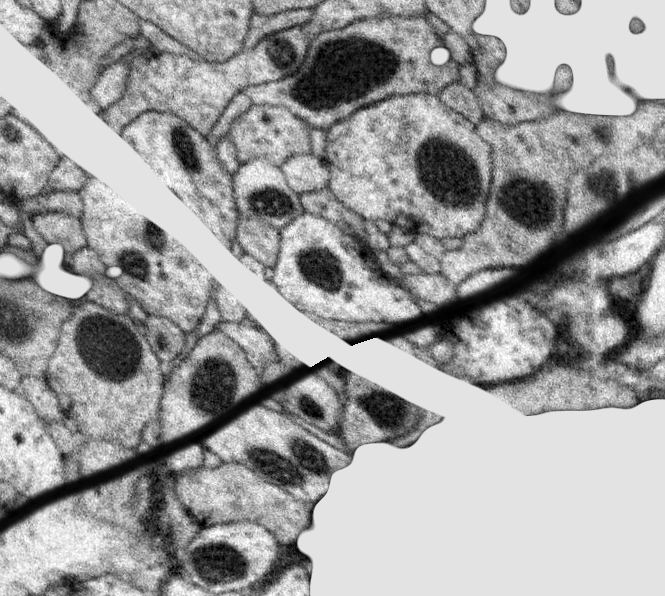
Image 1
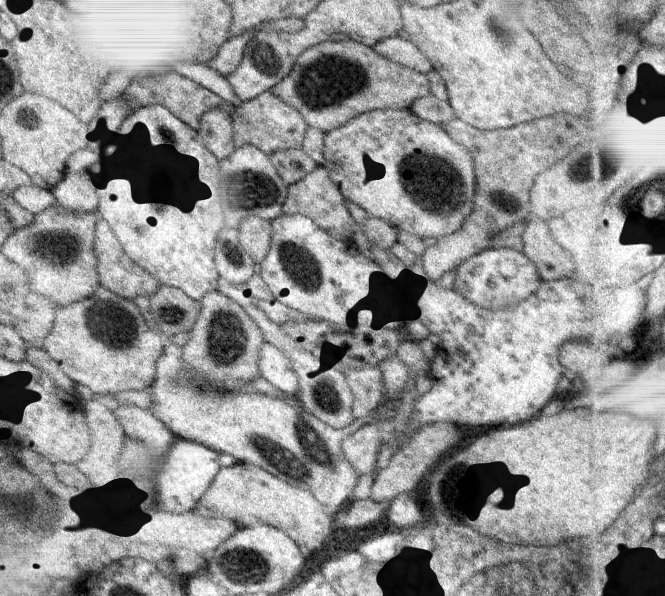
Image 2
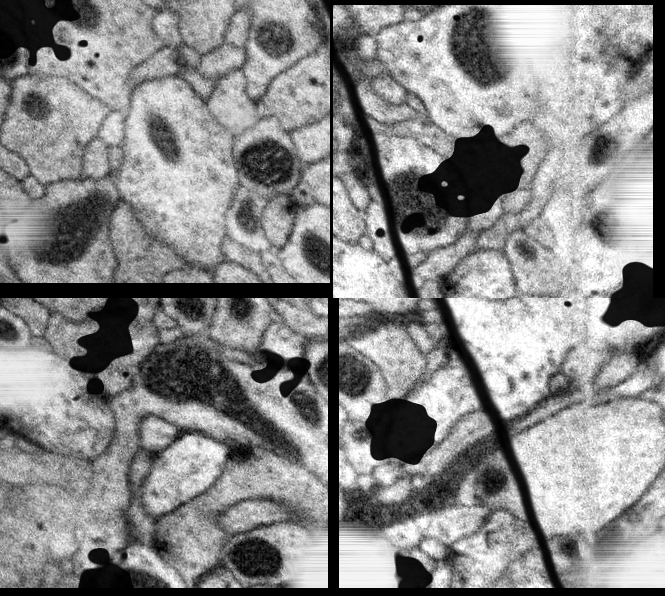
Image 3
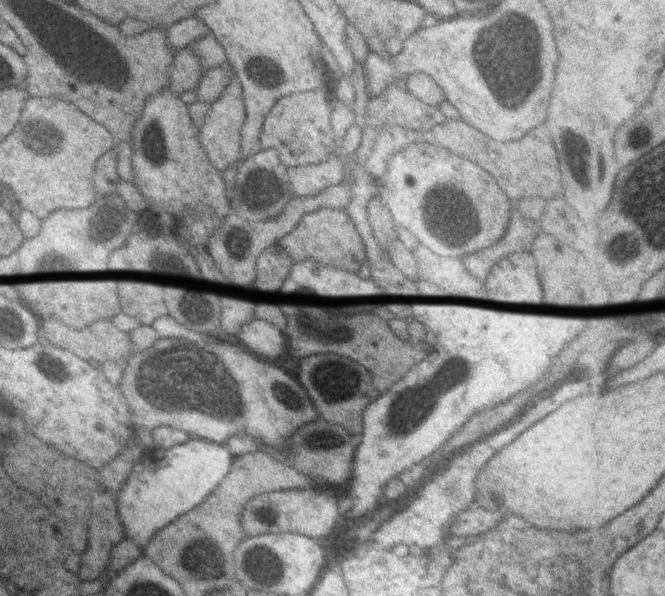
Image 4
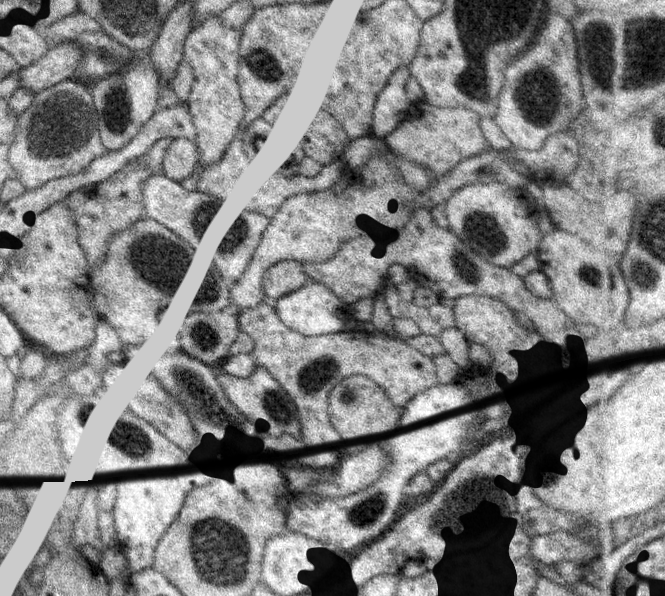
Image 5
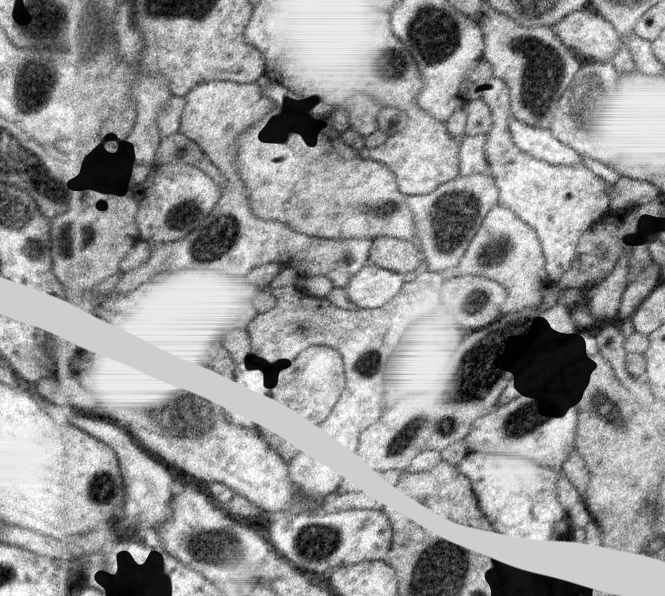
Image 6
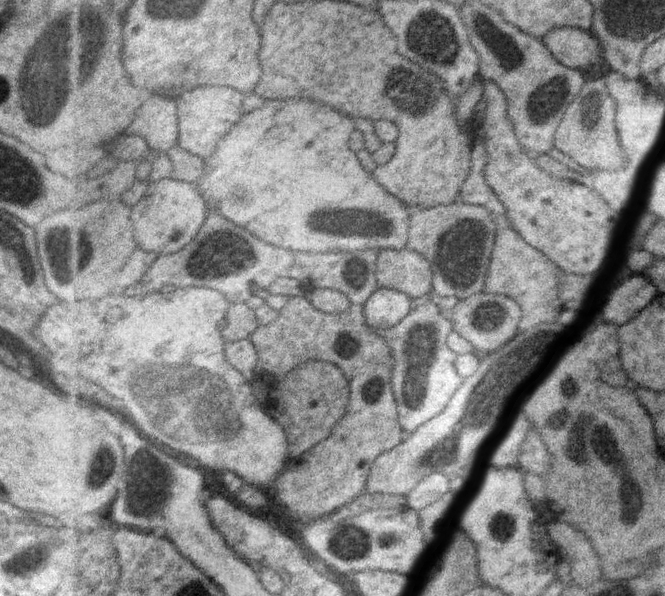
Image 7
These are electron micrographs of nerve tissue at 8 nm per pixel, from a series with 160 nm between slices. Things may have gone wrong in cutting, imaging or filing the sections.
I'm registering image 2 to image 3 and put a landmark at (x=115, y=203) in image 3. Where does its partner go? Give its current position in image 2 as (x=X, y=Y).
(x=111, y=222)

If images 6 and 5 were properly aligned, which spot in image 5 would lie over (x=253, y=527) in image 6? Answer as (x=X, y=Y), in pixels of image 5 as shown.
(x=412, y=503)

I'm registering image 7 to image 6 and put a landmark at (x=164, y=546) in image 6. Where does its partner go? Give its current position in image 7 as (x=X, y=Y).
(x=177, y=533)

